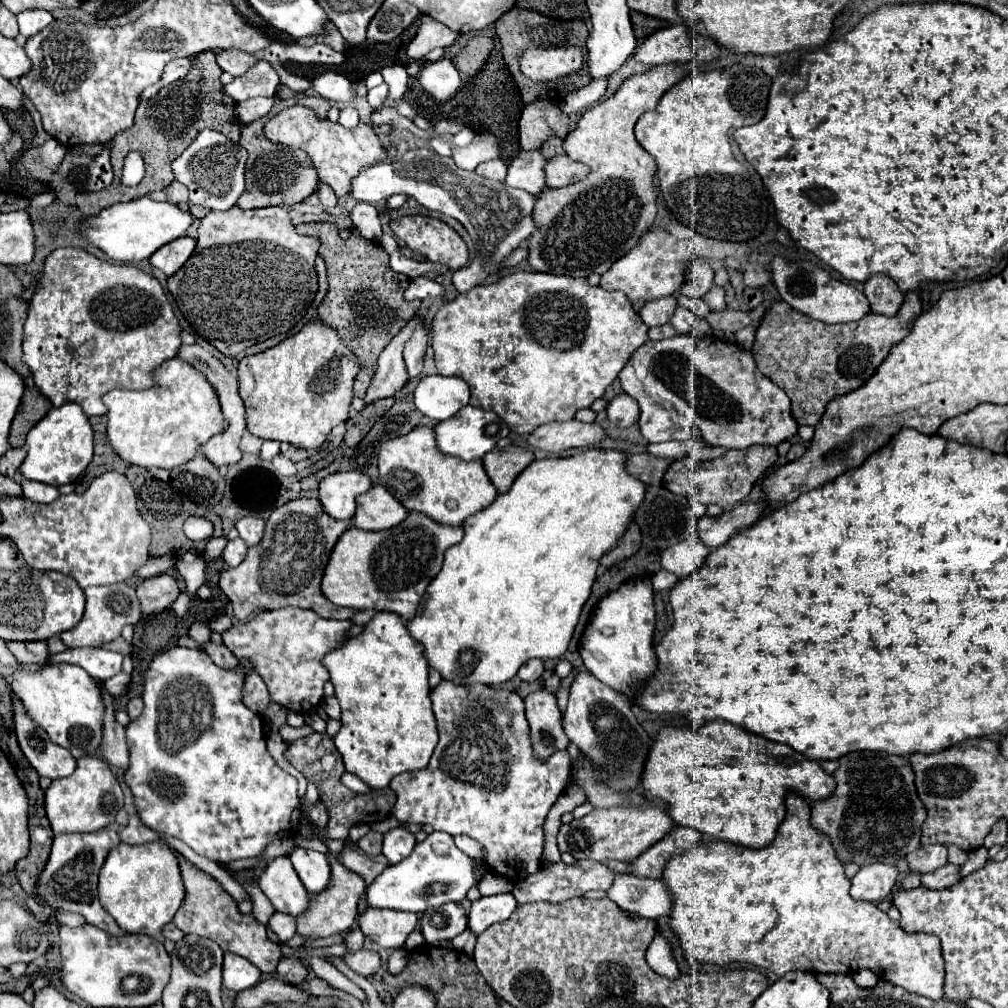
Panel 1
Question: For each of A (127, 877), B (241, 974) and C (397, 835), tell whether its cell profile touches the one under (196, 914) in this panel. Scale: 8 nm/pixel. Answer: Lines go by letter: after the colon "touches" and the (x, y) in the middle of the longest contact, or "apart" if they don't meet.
A: touches (183, 884)
B: touches (247, 960)
C: apart

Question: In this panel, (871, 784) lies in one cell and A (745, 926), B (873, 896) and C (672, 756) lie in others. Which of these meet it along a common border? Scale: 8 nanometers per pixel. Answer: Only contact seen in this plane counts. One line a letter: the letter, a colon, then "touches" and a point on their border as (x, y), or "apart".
A: touches (824, 835)
B: touches (879, 862)
C: touches (831, 795)

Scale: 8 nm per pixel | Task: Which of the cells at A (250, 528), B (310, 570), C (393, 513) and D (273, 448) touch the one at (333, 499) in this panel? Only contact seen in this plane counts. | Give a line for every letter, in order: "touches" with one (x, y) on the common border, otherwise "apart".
A: apart
B: touches (329, 514)
C: touches (356, 502)
D: apart

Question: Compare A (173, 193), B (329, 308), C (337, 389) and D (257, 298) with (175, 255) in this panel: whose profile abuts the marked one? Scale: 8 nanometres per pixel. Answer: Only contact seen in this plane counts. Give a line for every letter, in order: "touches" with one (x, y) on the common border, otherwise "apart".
A: apart
B: apart
C: apart
D: touches (186, 260)

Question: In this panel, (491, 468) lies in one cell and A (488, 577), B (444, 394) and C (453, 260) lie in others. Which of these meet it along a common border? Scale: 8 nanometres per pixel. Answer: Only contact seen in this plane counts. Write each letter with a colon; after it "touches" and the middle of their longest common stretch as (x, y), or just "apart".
A: touches (517, 475)
B: apart
C: apart

